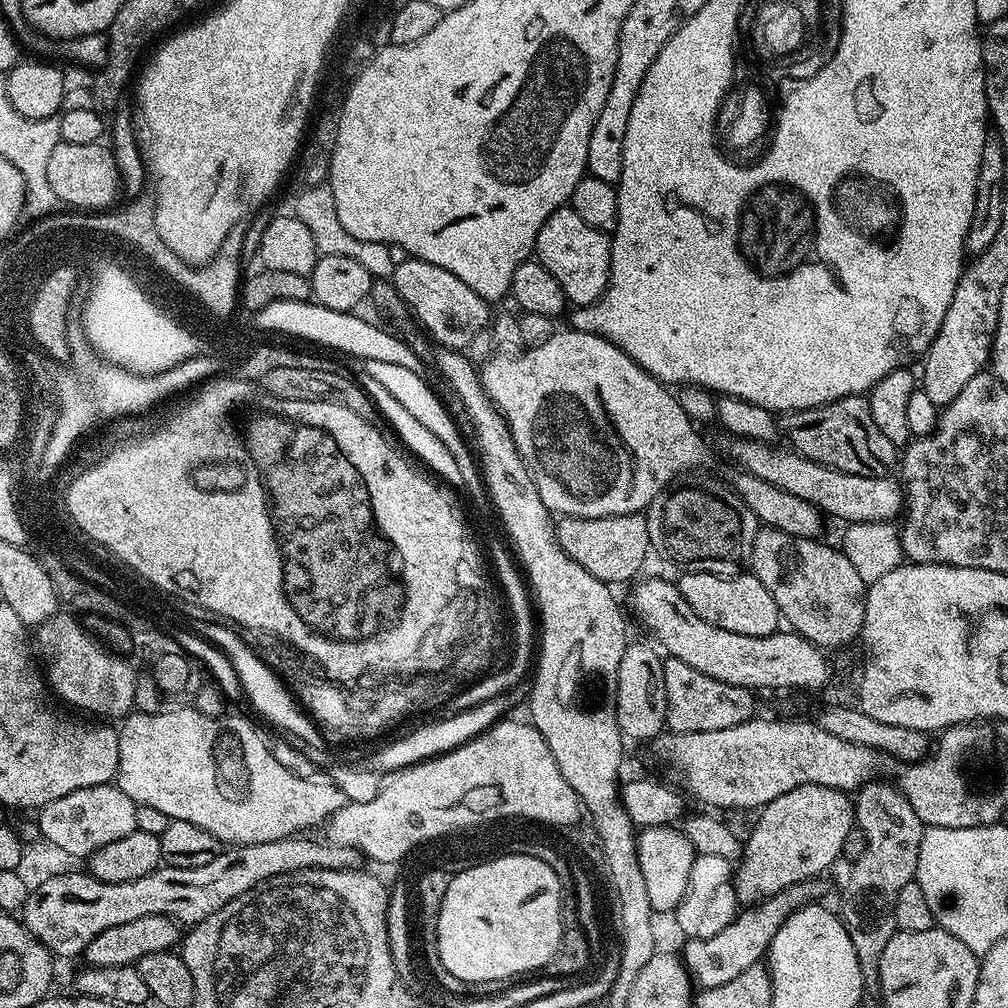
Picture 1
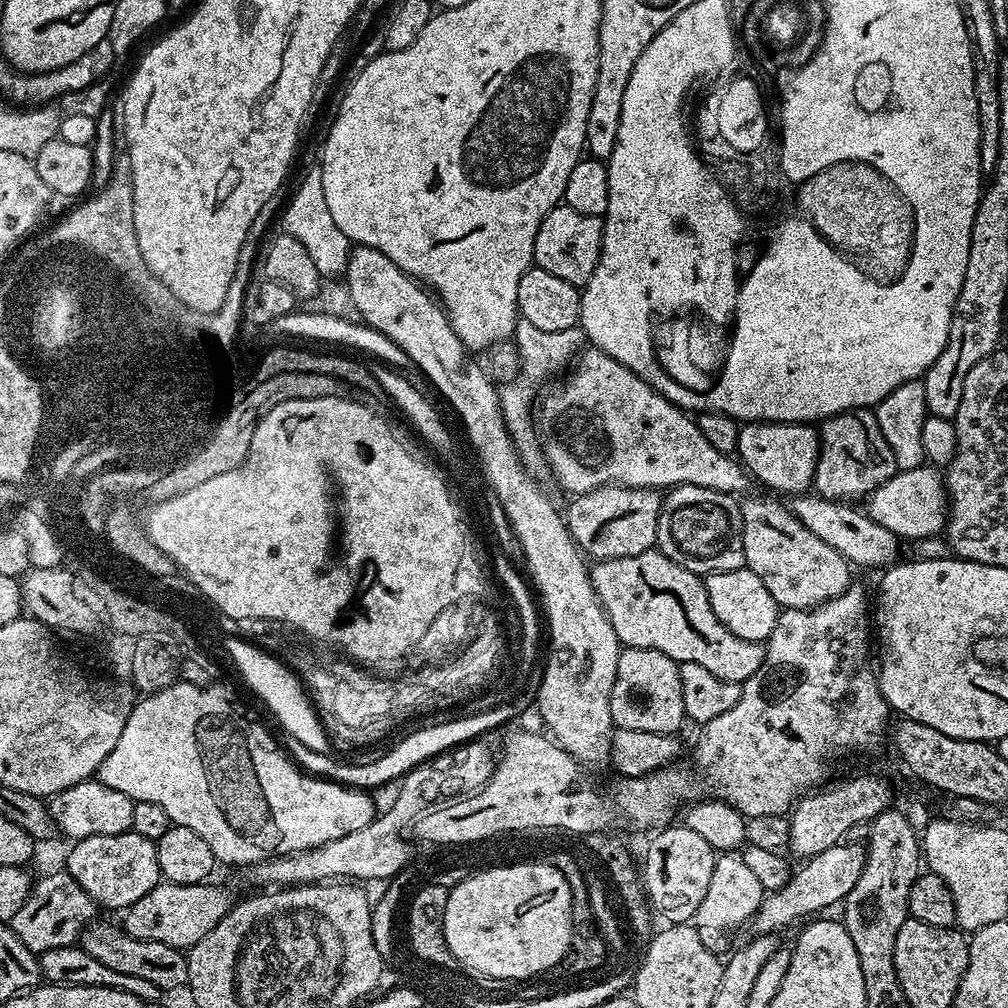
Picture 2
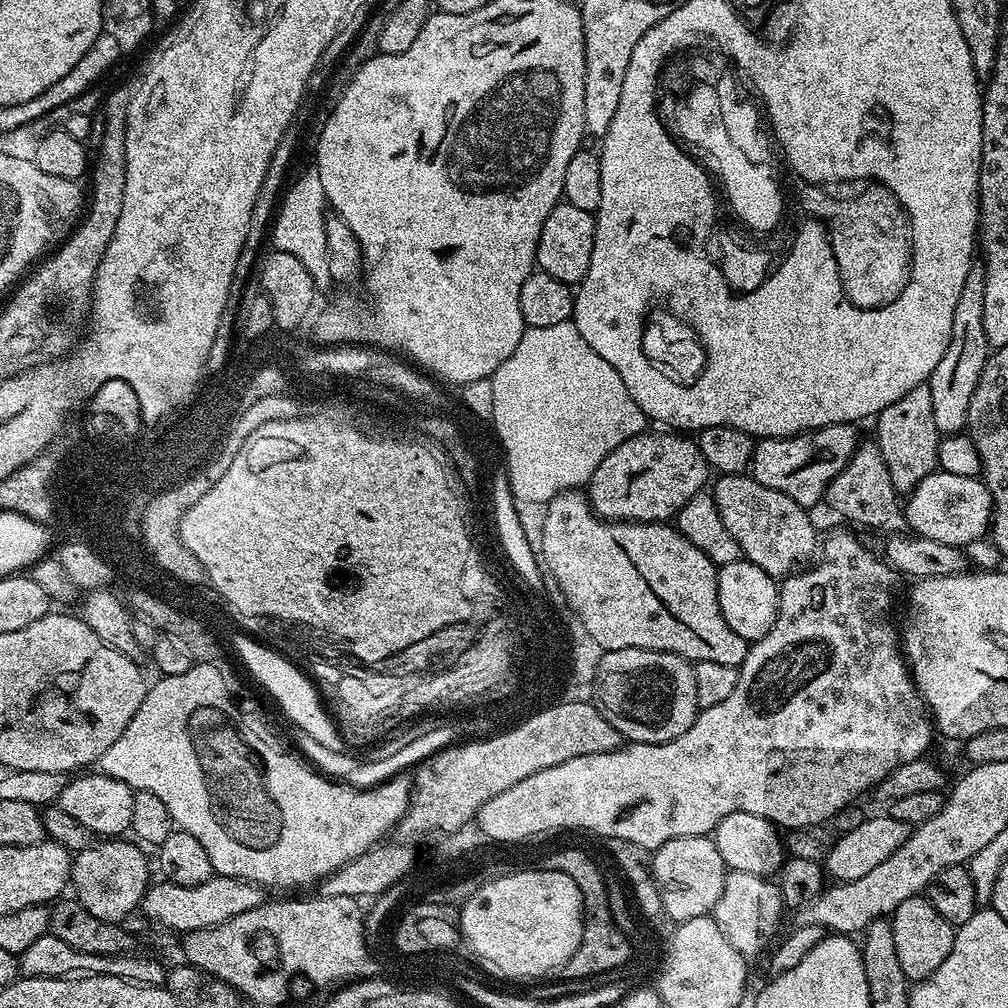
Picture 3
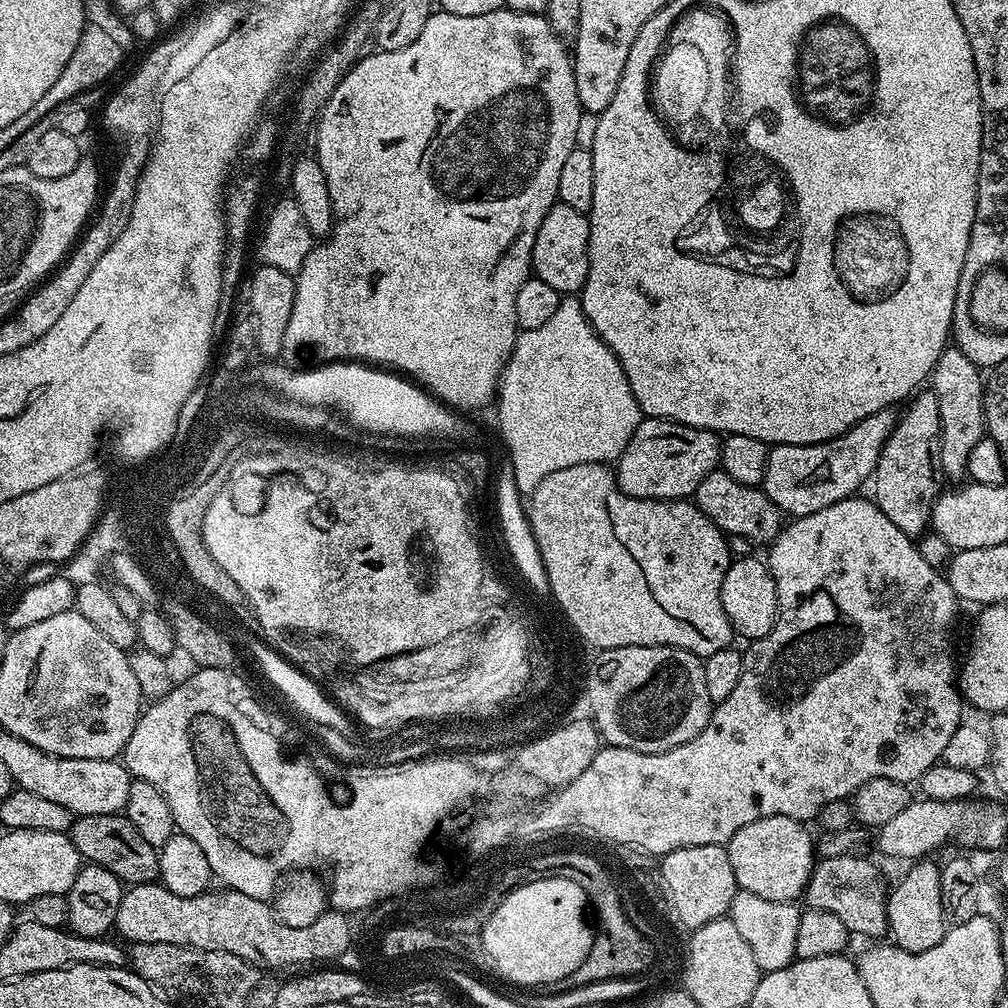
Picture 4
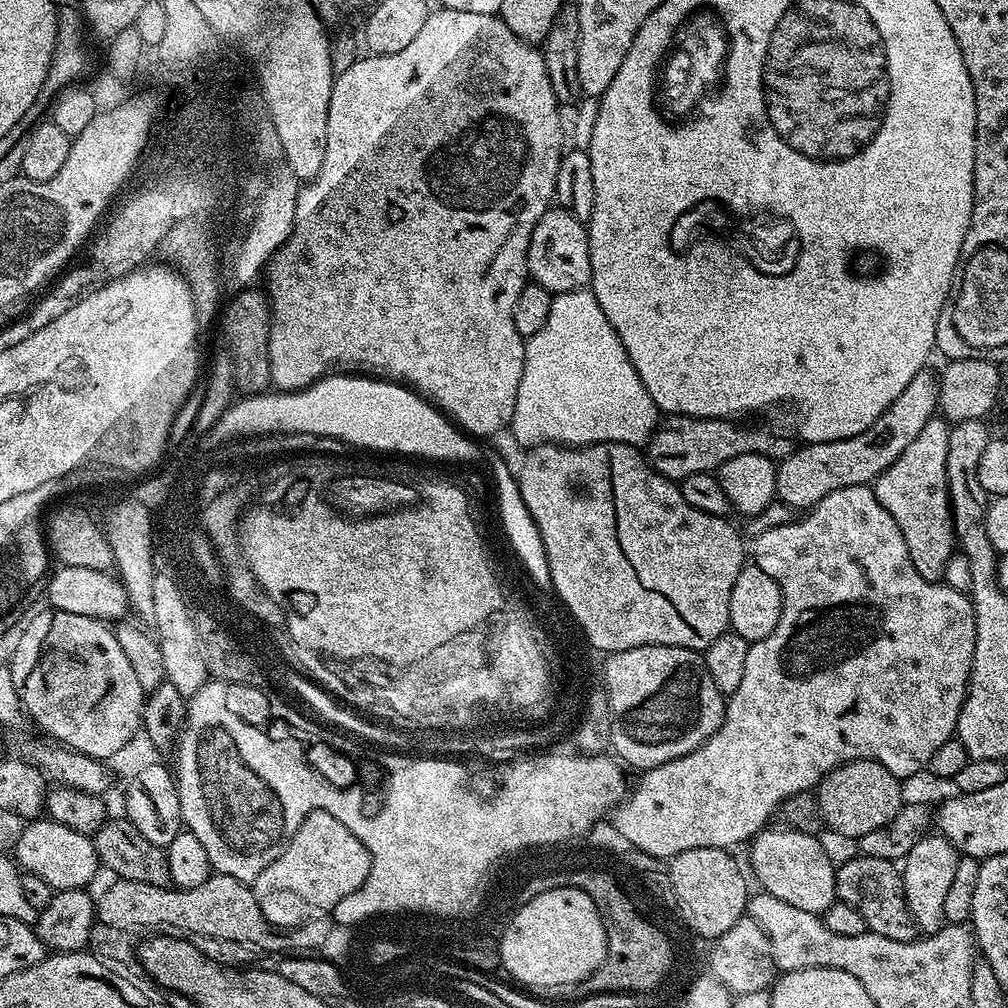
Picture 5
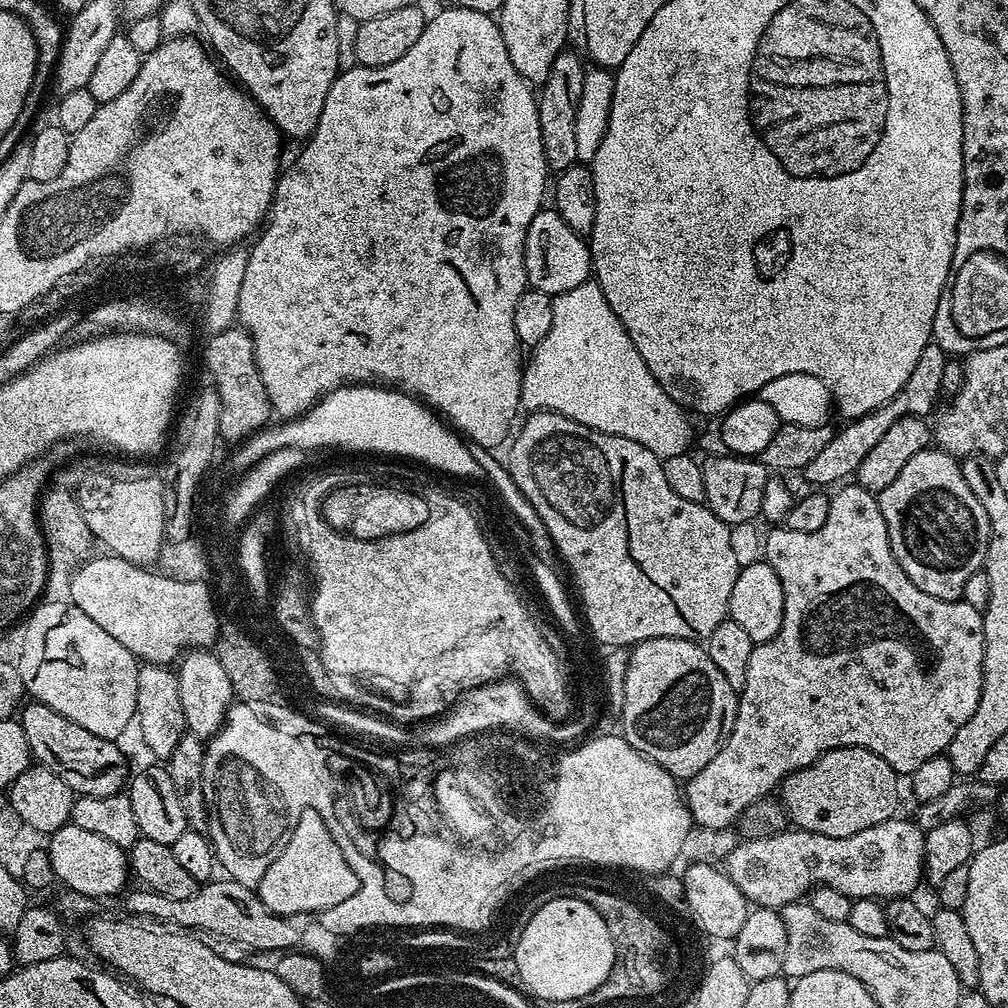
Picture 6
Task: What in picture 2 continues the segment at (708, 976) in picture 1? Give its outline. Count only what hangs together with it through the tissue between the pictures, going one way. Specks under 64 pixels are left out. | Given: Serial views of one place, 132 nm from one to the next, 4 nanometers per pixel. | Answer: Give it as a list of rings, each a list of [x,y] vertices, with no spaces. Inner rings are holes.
[[[841,842],[822,850],[822,854],[814,854],[803,861],[800,869],[789,875],[786,886],[776,892],[765,895],[762,906],[755,914],[754,925],[757,933],[777,933],[778,928],[784,928],[795,922],[799,916],[811,917],[820,914],[823,908],[839,905],[854,890],[854,882],[862,874],[864,865],[864,844]]]

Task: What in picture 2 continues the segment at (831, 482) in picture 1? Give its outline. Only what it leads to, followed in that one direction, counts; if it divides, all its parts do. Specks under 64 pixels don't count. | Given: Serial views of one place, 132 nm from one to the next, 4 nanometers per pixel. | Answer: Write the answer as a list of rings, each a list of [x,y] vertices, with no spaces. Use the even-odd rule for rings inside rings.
[[[932,466],[897,471],[894,478],[878,486],[878,490],[867,497],[866,511],[871,520],[878,522],[878,526],[886,526],[886,530],[893,532],[901,541],[915,542],[928,537],[939,537],[948,522],[945,477]]]

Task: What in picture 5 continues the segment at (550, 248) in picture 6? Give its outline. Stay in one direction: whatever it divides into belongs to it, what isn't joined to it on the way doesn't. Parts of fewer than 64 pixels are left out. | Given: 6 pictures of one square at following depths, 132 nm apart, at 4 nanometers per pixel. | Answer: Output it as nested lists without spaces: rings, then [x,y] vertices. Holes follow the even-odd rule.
[[[553,206],[534,226],[528,247],[528,274],[535,283],[542,285],[550,293],[573,292],[588,288],[592,279],[590,266],[590,246],[588,229],[578,218],[574,218],[564,208]]]

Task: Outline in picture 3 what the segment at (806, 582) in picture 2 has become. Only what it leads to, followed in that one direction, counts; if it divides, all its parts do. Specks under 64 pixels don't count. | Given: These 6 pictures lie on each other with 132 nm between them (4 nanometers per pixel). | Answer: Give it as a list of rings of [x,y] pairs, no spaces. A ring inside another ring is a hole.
[[[750,474],[721,475],[717,480],[720,481],[710,494],[722,514],[722,522],[726,522],[726,530],[734,534],[743,559],[762,566],[766,574],[787,578],[817,555],[818,536],[816,540],[809,509],[798,506],[794,498],[786,498],[778,490],[770,490],[770,486],[762,486]]]

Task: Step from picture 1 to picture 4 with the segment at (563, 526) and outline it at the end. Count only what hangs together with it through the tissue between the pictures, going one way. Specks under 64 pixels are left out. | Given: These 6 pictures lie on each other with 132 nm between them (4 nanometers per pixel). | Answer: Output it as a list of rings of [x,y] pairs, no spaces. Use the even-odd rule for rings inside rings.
[[[656,416],[641,419],[626,450],[615,461],[618,486],[628,496],[647,500],[682,500],[695,497],[702,478],[717,471],[722,440],[705,428],[659,420]]]

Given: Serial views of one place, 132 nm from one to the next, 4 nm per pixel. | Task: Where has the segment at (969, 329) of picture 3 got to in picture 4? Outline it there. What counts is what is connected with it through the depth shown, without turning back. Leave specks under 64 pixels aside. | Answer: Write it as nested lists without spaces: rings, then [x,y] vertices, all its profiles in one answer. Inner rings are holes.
[[[949,346],[938,358],[930,377],[930,391],[938,398],[940,415],[940,470],[952,480],[968,471],[971,451],[986,436],[984,427],[984,386],[981,369],[962,350]]]

